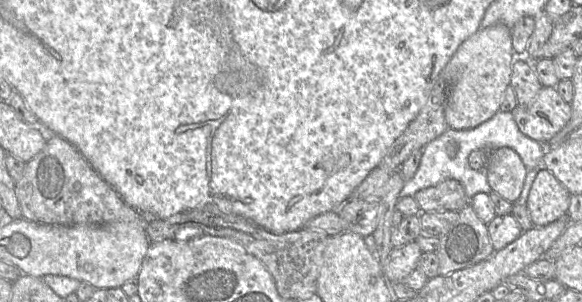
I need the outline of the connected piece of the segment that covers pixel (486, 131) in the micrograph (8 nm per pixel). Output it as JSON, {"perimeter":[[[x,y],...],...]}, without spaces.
{"perimeter":[[[498,111],[492,118],[476,128],[468,130],[448,129],[441,136],[428,143],[423,149],[420,165],[414,177],[404,183],[399,198],[413,197],[418,191],[433,187],[447,179],[459,181],[469,200],[478,193],[490,194],[486,171],[475,171],[468,163],[468,157],[475,150],[494,151],[502,147],[513,149],[521,158],[527,171],[542,166],[547,146],[524,135],[518,128],[511,112]]]}

